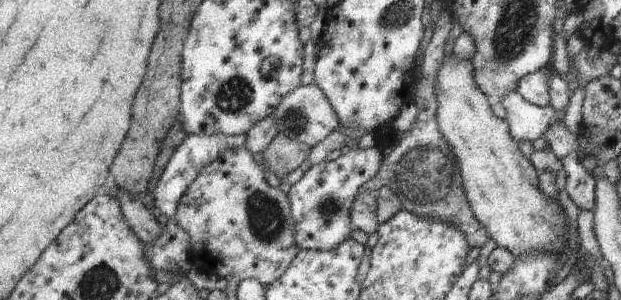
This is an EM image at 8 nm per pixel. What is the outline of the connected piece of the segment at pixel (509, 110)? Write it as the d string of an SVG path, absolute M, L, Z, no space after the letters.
M509 91L497 100L505 108L505 121L508 131L515 142L542 137L549 124L562 119L564 115L555 112L551 106L538 107L523 101L516 91Z

